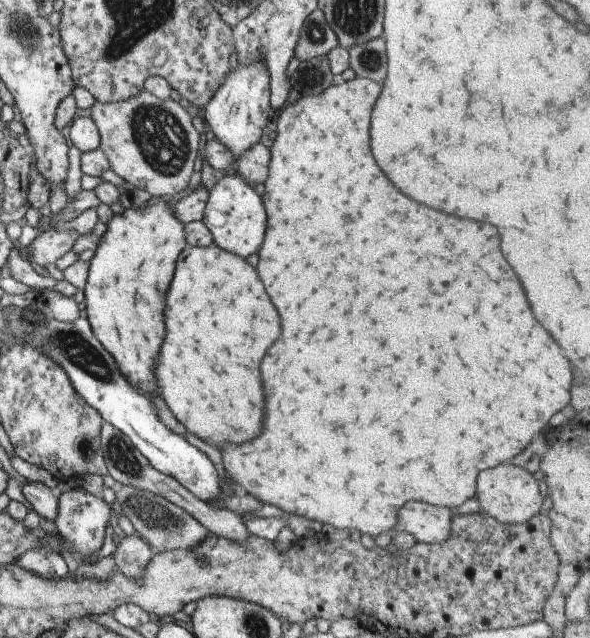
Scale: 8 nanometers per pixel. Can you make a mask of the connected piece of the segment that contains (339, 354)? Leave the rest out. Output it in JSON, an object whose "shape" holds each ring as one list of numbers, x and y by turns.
{"shape":[[356,76,349,81,338,80,336,84,328,86,317,95,309,95,301,97,292,104,282,109,275,123,276,136,269,147,269,164,268,175,263,181,264,191,261,200,266,214,265,232,262,240,262,247,258,251,258,277,272,301,272,305,276,307,278,315,280,315,280,325,282,325,282,335,278,337,278,341,266,351,262,363,260,363,260,375,264,379,264,395,266,395,266,415,264,415,264,429,260,433,260,437,242,443,242,445,226,445,220,450,223,468,226,477,232,480,234,485,238,485,240,492,246,492,248,495,260,500,263,504,275,505,278,509,288,512,290,515,300,515,308,519,318,521,322,525,331,525,334,529,349,529,359,531,361,537,367,541,374,540,378,535,382,535,383,531,392,531,395,527,395,515,397,509,403,506,407,501,421,501,433,506,442,506,452,509,452,507,461,506,467,499,475,495,475,477,480,471,493,468,494,466,510,461,515,455,518,455,524,447,527,447,533,437,544,432,547,429,548,419,562,407,568,404,568,391,570,391,570,363,564,361,564,357,560,355,558,345,552,341,552,337,548,335,546,329,540,327,540,323,532,317,528,301,524,297,524,291,516,279,516,275,512,273,512,267,506,263,506,259,500,253,498,247,498,233,496,229,492,229,492,225,484,225,478,221,470,221,470,219,458,219,454,215,446,215,434,209,428,209,426,205,416,205,416,201,404,197,398,189,394,189,394,185,380,173,380,169,376,167,372,155,370,155,370,141,368,141,368,117,370,117,370,109,376,101,380,93,380,87,370,81,368,78]]}

